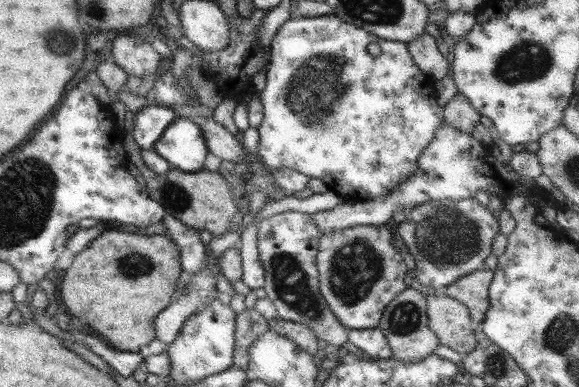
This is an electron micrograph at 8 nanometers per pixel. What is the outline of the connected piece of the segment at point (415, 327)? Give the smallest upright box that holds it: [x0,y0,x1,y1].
[378,287,439,363]

